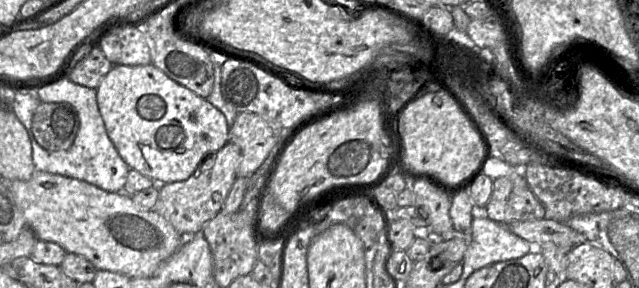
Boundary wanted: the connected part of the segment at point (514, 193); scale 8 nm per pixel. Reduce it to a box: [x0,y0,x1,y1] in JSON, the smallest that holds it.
[486,172,545,224]

